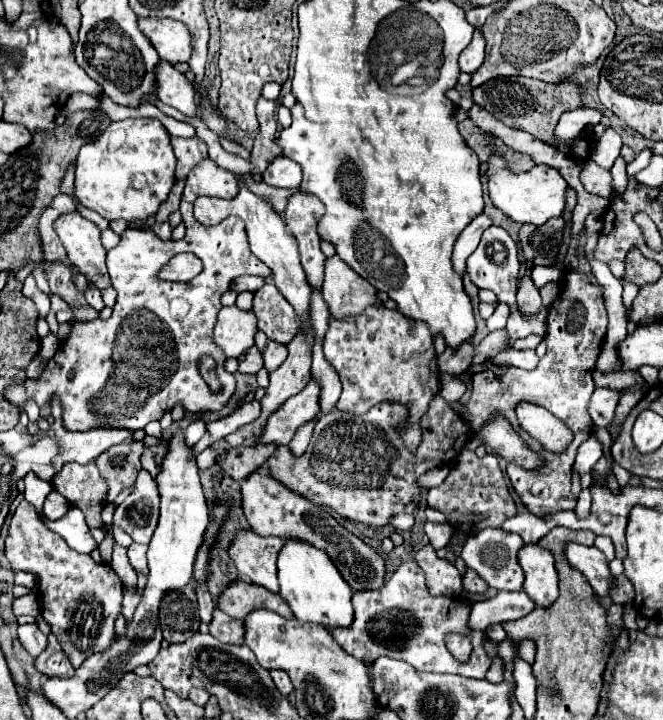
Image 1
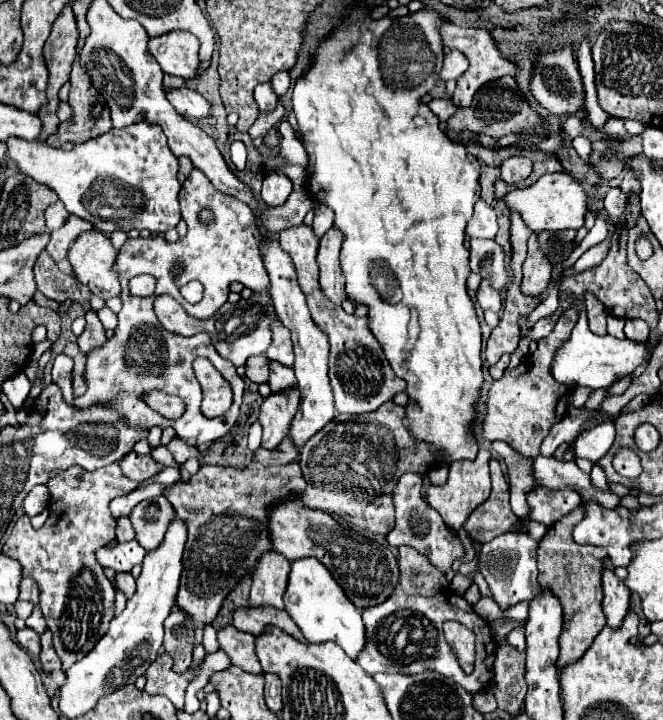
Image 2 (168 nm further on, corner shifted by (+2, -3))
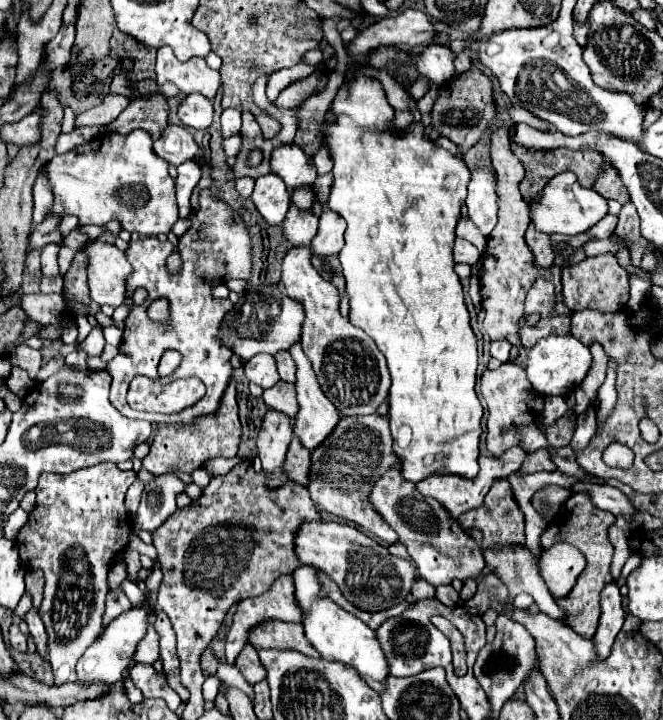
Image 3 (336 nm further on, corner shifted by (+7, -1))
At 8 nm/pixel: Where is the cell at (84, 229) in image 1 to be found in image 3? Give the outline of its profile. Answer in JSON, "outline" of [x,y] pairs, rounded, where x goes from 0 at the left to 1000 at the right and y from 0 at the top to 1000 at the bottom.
{"outline":[[[140,335],[128,340],[128,351],[134,357],[134,401],[137,415],[155,426],[179,426],[189,418],[192,388],[201,379],[198,365],[189,351],[173,340],[161,340],[152,335]]]}

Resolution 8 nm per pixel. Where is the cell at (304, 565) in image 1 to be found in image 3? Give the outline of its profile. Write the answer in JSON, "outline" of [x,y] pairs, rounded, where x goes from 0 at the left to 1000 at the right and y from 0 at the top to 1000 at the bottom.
{"outline":[[[454,785],[445,796],[445,826],[448,835],[460,851],[457,857],[457,871],[460,871],[460,882],[469,890],[469,896],[484,907],[487,915],[493,918],[508,918],[517,924],[526,924],[532,929],[538,929],[541,940],[569,963],[581,960],[581,946],[587,940],[587,924],[584,924],[584,913],[575,901],[575,893],[566,882],[563,874],[557,874],[544,860],[532,857],[529,851],[523,851],[520,846],[514,846],[511,840],[505,840],[499,832],[493,829],[481,829],[484,813],[478,807],[478,790]]]}

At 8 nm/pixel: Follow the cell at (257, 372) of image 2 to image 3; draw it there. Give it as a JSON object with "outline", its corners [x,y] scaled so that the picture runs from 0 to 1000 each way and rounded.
{"outline":[[[391,490],[388,496],[373,501],[370,521],[379,532],[385,532],[397,540],[412,538],[421,529],[421,518],[418,518],[418,510],[415,510],[415,496]]]}

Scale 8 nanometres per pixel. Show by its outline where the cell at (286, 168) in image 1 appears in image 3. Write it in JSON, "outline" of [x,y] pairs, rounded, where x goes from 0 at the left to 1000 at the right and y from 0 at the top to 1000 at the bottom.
{"outline":[[[415,240],[391,246],[385,251],[385,265],[379,271],[388,293],[400,304],[403,313],[424,313],[430,296],[439,285],[439,271],[427,254],[427,249]]]}

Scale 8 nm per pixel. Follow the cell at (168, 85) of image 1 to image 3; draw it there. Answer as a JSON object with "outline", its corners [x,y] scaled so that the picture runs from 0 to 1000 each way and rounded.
{"outline":[[[288,129],[270,146],[270,165],[279,176],[312,179],[321,171],[321,143],[312,135]]]}

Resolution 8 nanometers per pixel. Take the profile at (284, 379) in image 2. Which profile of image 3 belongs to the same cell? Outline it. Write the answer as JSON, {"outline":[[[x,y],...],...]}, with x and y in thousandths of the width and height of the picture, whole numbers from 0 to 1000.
{"outline":[[[421,529],[412,540],[397,543],[397,554],[409,568],[430,574],[439,585],[445,585],[445,576],[448,576],[448,568],[451,568],[448,554],[445,554],[445,535]]]}

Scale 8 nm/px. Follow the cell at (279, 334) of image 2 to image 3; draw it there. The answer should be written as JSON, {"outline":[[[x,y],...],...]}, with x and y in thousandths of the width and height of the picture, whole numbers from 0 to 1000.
{"outline":[[[418,490],[415,501],[421,510],[424,526],[433,532],[445,532],[445,501],[442,501],[442,496],[436,490]]]}

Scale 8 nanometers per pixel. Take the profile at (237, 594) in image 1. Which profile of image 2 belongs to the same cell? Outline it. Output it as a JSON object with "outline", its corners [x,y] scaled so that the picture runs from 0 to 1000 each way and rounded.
{"outline":[[[404,840],[401,843],[359,843],[359,846],[353,846],[350,868],[356,874],[380,879],[380,882],[395,879],[395,874],[401,868],[416,868],[425,876],[431,876],[434,882],[446,885],[449,890],[462,893],[462,888],[449,876],[449,868],[437,860],[437,854],[431,854],[428,846],[416,846],[416,843],[404,843]]]}

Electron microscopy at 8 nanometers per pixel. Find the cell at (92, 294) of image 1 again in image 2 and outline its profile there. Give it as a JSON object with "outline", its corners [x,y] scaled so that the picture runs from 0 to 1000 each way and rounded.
{"outline":[[[154,426],[154,429],[148,432],[148,440],[151,440],[157,457],[172,457],[175,449],[178,449],[178,446],[175,446],[175,435],[169,435],[163,426]]]}

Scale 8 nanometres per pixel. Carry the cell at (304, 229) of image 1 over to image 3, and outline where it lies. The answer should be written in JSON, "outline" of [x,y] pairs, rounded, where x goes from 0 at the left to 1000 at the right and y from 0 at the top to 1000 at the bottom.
{"outline":[[[445,343],[427,357],[427,399],[436,413],[448,415],[460,429],[460,449],[457,449],[457,468],[454,482],[463,499],[469,501],[469,510],[478,521],[478,529],[484,535],[484,543],[490,551],[514,571],[517,579],[523,576],[560,576],[569,571],[569,565],[584,554],[587,549],[587,513],[581,504],[578,490],[569,485],[566,474],[548,460],[538,457],[523,440],[511,435],[511,404],[502,393],[490,390],[478,374],[469,368],[469,346],[466,343]]]}

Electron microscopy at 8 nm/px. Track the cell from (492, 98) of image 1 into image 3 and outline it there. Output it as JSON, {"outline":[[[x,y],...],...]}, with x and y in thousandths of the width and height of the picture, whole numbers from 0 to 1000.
{"outline":[[[710,93],[707,99],[680,107],[668,118],[662,118],[662,132],[656,138],[653,154],[650,154],[650,174],[662,182],[665,190],[680,193],[692,207],[692,218],[701,215],[701,210],[722,196],[729,182],[735,182],[738,171],[747,163],[747,146],[744,146],[744,126],[741,126],[741,110],[732,107],[722,96]]]}

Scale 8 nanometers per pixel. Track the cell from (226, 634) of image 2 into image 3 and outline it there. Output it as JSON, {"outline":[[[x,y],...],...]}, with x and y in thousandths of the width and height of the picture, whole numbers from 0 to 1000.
{"outline":[[[373,896],[373,899],[363,904],[363,910],[360,910],[357,918],[354,918],[354,926],[363,932],[363,938],[370,940],[370,946],[373,946],[376,951],[385,951],[385,949],[391,949],[391,946],[397,946],[397,943],[403,940],[403,932],[400,932],[400,926],[394,924],[394,918],[391,918],[388,904],[385,904],[382,896]]]}

